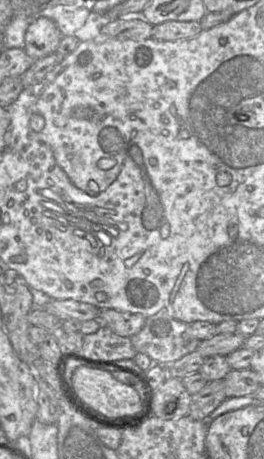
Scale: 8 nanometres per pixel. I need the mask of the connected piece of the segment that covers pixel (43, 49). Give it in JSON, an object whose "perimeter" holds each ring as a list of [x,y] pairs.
{"perimeter":[[[39,17],[28,27],[23,49],[33,60],[57,51],[63,37],[56,23],[47,17]]]}

